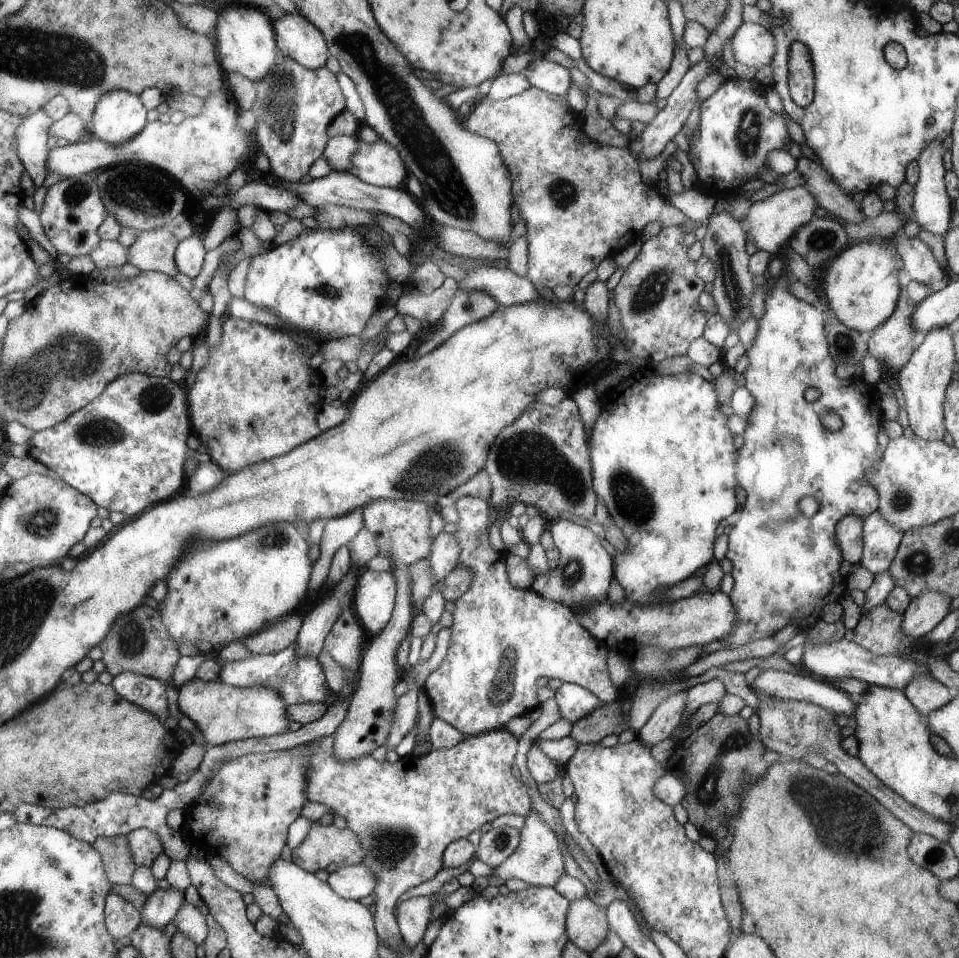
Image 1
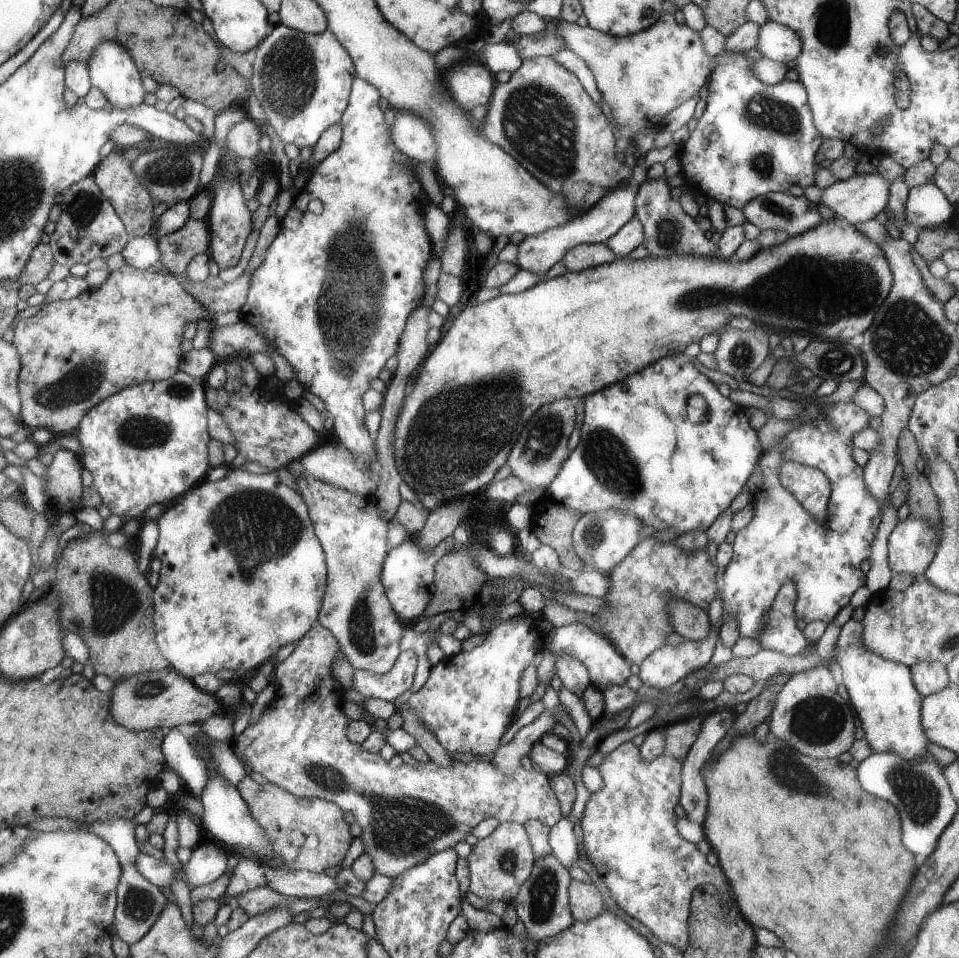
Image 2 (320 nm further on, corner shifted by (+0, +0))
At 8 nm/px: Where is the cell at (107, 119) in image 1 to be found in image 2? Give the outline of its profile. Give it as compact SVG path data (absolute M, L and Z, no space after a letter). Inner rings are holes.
M104 39L87 60L89 76L94 87L99 88L112 106L116 109L135 107L144 100L144 88L140 82L139 65L136 64L132 53L116 39Z

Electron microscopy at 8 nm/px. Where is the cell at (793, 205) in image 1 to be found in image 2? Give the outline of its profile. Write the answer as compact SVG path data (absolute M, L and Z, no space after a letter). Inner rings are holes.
M878 171L856 174L824 189L820 204L851 225L875 218L889 201L889 183Z

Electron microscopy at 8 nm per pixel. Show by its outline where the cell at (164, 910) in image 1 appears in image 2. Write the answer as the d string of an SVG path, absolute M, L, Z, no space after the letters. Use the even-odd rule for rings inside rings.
M212 839L192 849L190 860L183 866L190 889L214 882L226 872L231 851Z

